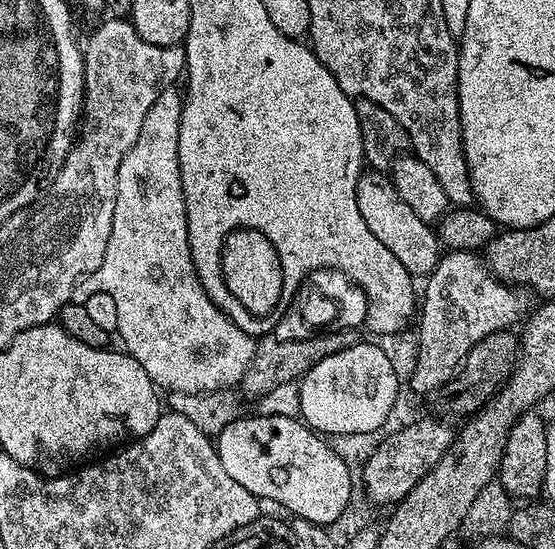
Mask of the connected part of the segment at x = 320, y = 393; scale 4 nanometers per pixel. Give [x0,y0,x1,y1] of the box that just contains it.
[297,343,398,435]

